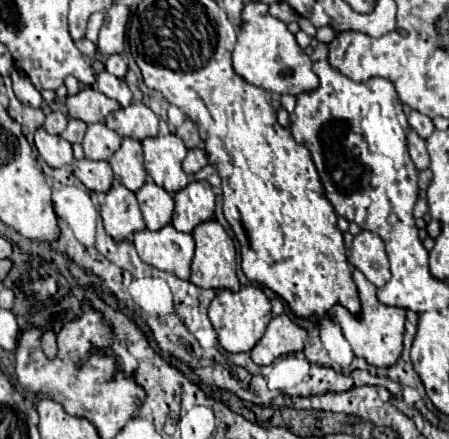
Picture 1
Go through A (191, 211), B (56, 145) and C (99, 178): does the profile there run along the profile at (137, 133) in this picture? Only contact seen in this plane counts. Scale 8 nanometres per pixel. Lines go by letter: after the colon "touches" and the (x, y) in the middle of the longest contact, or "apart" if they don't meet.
A: apart
B: apart
C: apart

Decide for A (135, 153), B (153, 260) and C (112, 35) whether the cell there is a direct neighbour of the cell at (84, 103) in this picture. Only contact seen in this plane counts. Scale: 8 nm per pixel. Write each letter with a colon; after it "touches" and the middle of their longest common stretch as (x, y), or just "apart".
A: apart
B: apart
C: apart

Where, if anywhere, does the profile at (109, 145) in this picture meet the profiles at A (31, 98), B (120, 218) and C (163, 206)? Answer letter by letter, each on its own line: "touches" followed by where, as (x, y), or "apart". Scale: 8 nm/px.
A: apart
B: apart
C: apart

